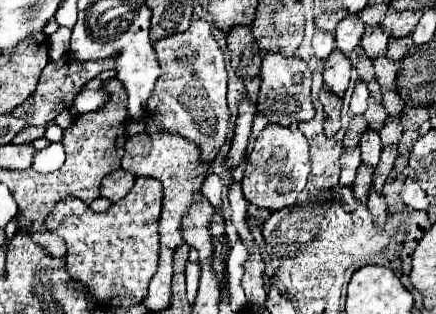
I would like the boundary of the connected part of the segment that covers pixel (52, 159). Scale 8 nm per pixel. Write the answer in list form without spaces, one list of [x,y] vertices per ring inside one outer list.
[[[51,143],[49,147],[39,149],[33,155],[31,169],[35,169],[37,173],[51,173],[51,171],[57,171],[63,165],[63,161],[65,161],[63,145],[61,143]]]

